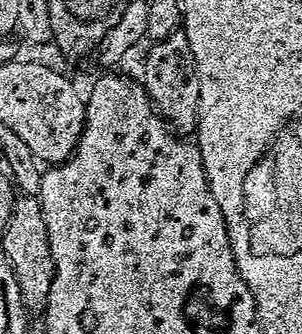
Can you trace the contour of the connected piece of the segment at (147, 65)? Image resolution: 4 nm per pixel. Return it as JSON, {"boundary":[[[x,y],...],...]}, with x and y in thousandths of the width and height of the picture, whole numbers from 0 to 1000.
{"boundary":[[[599,90],[573,96],[556,102],[556,114],[507,123],[493,138],[500,144],[483,156],[464,225],[483,290],[579,407],[639,410],[656,389],[662,222],[649,210],[649,174],[636,174],[636,138],[623,138],[616,99]]]}

